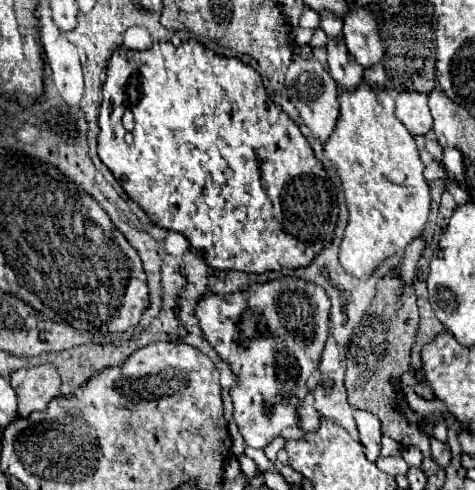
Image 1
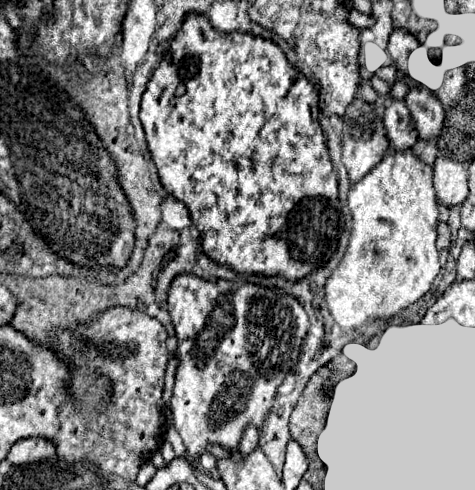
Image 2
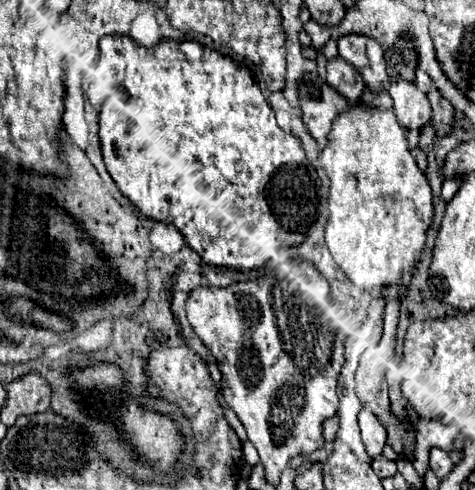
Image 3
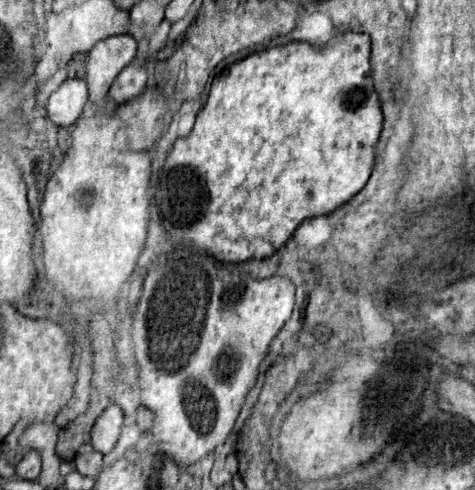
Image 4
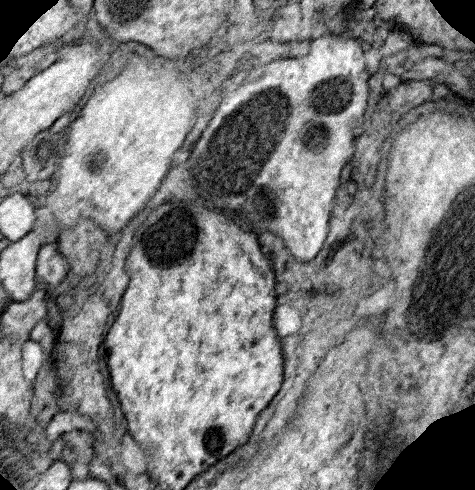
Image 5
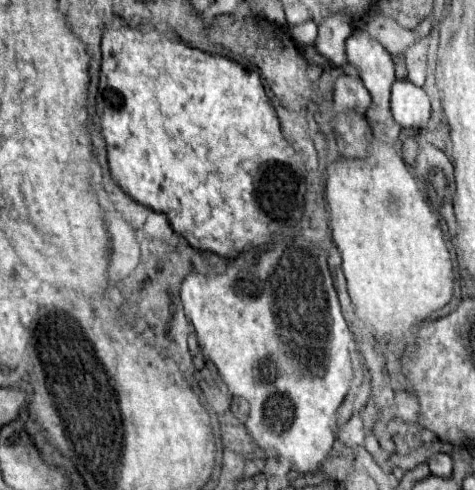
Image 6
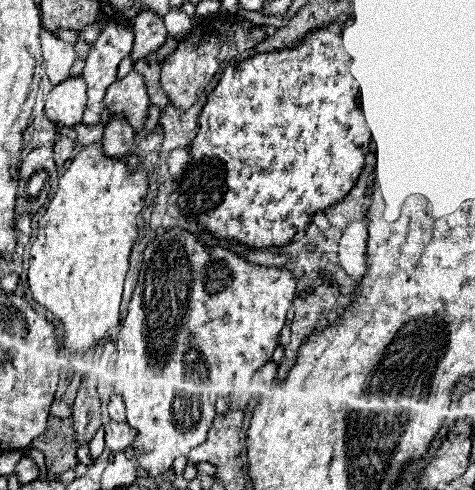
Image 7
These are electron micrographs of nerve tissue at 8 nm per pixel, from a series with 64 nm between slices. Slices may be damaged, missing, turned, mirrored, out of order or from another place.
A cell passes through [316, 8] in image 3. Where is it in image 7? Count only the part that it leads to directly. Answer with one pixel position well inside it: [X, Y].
[149, 35]

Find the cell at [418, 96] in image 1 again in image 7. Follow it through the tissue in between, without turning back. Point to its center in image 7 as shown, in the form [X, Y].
[65, 102]

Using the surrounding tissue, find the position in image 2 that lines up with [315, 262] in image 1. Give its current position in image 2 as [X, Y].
[304, 288]

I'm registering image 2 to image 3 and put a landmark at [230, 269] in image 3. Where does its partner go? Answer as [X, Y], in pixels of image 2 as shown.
[220, 261]

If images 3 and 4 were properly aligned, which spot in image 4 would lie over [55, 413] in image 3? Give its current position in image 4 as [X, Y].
[427, 411]

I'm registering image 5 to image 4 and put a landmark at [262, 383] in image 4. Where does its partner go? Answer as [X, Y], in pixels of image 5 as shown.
[358, 159]

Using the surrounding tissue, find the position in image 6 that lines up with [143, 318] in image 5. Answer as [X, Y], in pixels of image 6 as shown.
[247, 120]

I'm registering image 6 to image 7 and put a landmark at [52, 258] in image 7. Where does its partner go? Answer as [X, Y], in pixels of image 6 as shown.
[428, 261]

